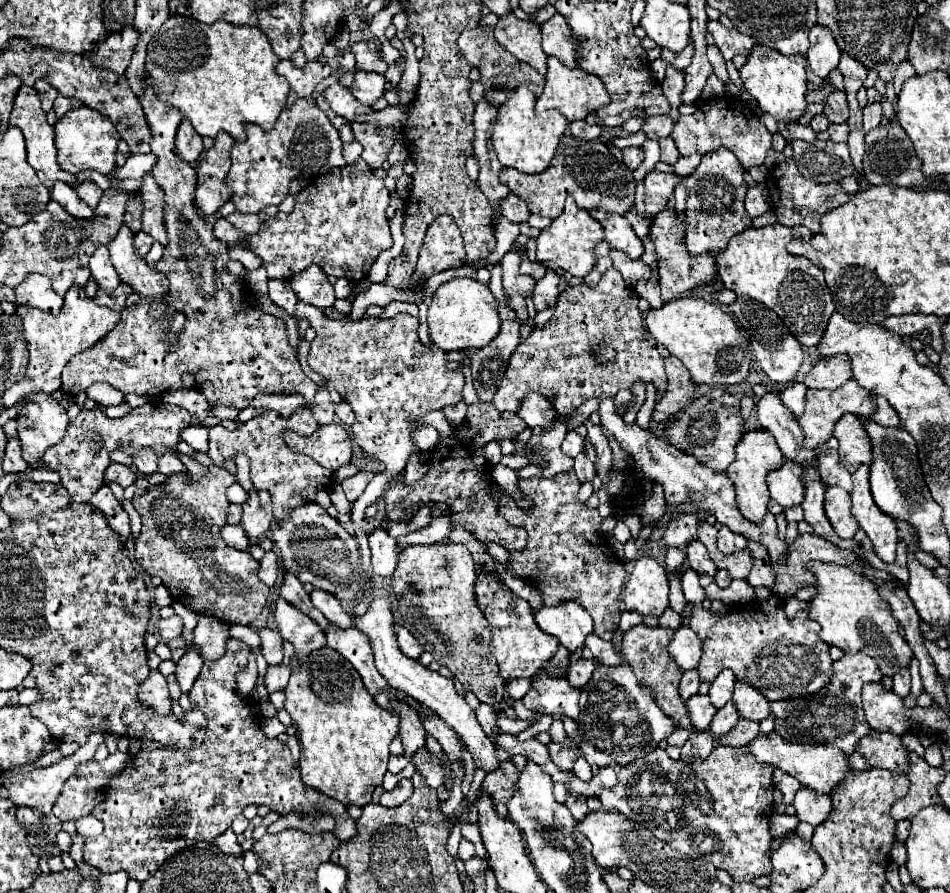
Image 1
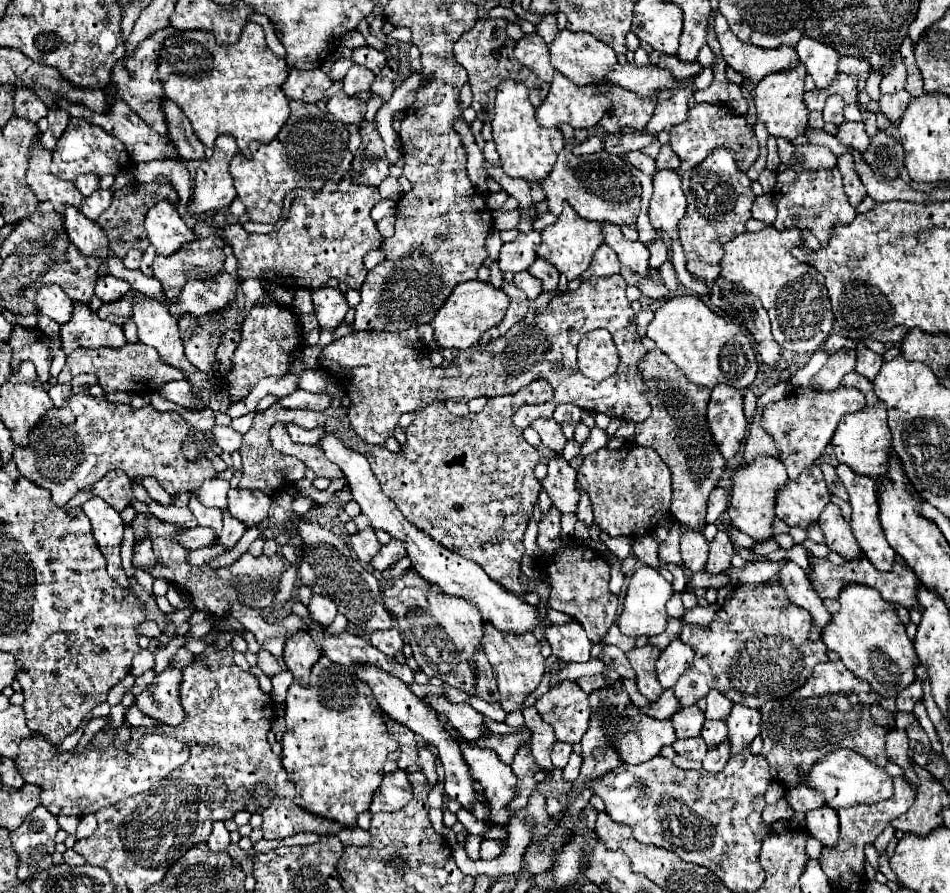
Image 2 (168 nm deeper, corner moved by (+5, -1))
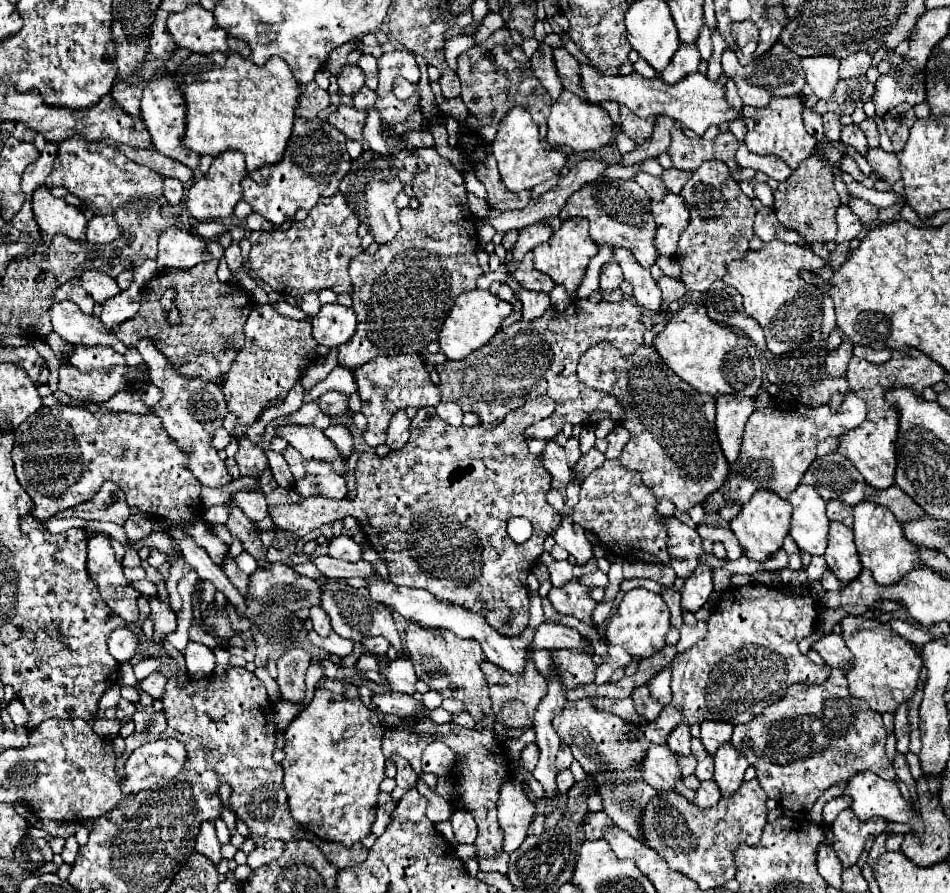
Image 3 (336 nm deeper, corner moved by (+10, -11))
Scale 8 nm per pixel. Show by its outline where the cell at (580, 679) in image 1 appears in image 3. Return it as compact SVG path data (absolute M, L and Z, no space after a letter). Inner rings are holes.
M598 697L598 699L592 699L592 703L594 703L594 707L598 707L598 709L612 711L614 715L622 717L622 719L628 721L628 723L644 723L644 721L646 721L644 717L640 717L640 715L636 713L634 701L632 701L630 697L626 697L626 699L602 699L602 697Z

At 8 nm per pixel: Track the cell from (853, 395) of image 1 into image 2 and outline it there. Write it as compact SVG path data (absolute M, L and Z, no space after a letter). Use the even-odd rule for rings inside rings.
M795 387L787 397L777 403L769 403L763 411L761 425L763 429L773 435L777 447L781 451L781 461L787 467L791 479L797 479L803 469L815 463L815 459L825 451L827 443L831 441L837 423L847 413L861 411L865 407L865 395L859 389L839 387L831 393L815 391L811 387Z

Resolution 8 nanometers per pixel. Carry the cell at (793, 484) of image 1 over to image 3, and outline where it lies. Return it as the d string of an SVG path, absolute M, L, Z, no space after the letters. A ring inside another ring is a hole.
M798 485L788 501L794 507L790 519L790 535L794 537L800 551L810 555L824 555L830 529L830 521L826 517L826 501L814 487L808 485Z

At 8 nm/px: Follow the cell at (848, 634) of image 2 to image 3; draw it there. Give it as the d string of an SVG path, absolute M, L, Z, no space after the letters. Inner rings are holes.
M848 615L840 625L844 629L842 637L846 647L854 653L854 667L846 673L850 693L866 701L878 713L894 713L914 695L922 671L922 659L912 651L906 639L892 631L888 623Z

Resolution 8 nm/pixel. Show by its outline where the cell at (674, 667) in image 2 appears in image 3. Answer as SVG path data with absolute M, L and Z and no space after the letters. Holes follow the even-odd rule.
M666 667L666 669L660 671L656 677L652 677L650 683L648 683L650 693L654 693L654 699L658 699L662 705L668 705L668 703L672 701L670 679L672 679L672 673L670 673L670 667Z

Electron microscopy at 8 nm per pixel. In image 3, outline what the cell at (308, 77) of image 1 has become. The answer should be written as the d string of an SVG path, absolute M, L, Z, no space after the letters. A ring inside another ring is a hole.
M314 81L306 83L306 85L300 85L300 103L298 103L298 109L296 109L298 117L314 119L328 105L330 105L328 91L320 89Z

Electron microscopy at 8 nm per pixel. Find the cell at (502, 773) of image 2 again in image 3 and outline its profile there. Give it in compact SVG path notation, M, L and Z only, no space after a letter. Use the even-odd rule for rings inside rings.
M506 783L498 799L498 823L504 831L504 851L516 851L528 835L528 827L536 815L534 803L524 795L520 783Z

